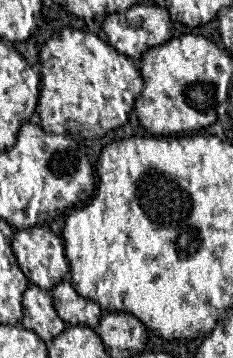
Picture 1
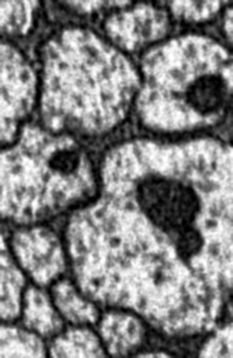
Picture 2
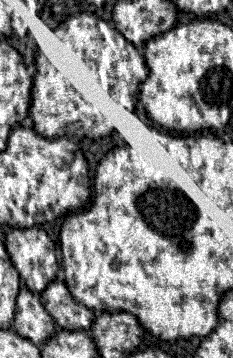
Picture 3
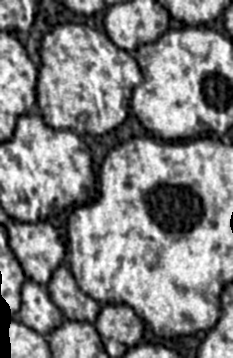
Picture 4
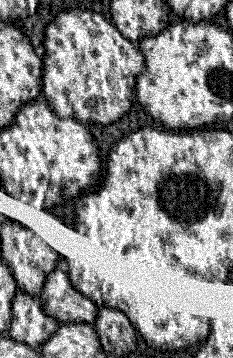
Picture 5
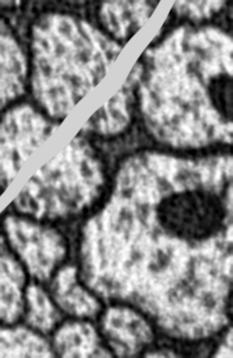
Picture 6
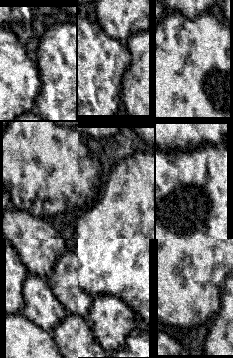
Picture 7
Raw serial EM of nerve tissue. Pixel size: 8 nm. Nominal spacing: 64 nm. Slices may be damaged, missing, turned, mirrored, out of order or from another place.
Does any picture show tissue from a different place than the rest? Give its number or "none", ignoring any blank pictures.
none

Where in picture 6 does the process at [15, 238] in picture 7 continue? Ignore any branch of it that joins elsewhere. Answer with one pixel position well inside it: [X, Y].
[39, 246]

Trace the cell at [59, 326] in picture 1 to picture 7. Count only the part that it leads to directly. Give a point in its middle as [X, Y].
[40, 307]

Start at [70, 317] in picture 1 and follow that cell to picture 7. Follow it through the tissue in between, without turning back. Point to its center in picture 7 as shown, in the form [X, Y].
[66, 282]

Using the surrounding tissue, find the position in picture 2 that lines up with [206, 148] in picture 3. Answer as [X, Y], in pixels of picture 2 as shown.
[205, 150]

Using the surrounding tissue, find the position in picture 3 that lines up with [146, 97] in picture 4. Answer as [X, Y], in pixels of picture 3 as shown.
[153, 90]

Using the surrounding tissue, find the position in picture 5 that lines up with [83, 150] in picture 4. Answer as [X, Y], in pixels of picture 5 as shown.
[88, 141]

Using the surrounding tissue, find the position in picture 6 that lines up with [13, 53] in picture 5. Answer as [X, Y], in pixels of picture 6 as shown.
[0, 50]

